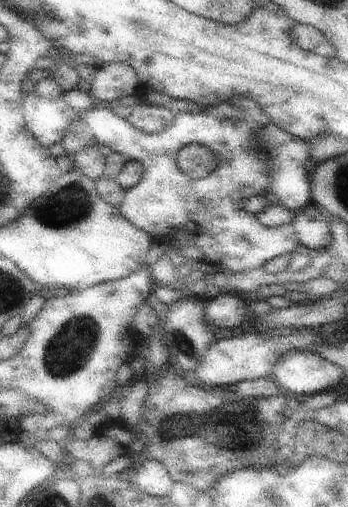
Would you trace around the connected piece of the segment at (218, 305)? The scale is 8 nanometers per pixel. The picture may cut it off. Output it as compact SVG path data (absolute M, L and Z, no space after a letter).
M222 292L213 299L206 300L206 321L219 329L239 327L252 319L250 313L253 311L246 302L231 292Z

